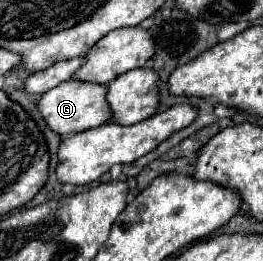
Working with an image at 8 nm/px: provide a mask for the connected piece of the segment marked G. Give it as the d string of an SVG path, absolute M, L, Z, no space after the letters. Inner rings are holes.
M71 78L69 82L61 82L61 86L55 86L53 90L45 92L41 96L37 108L43 114L47 126L61 136L97 128L111 120L111 108L107 102L107 84L83 82L83 80L75 80L75 78Z

